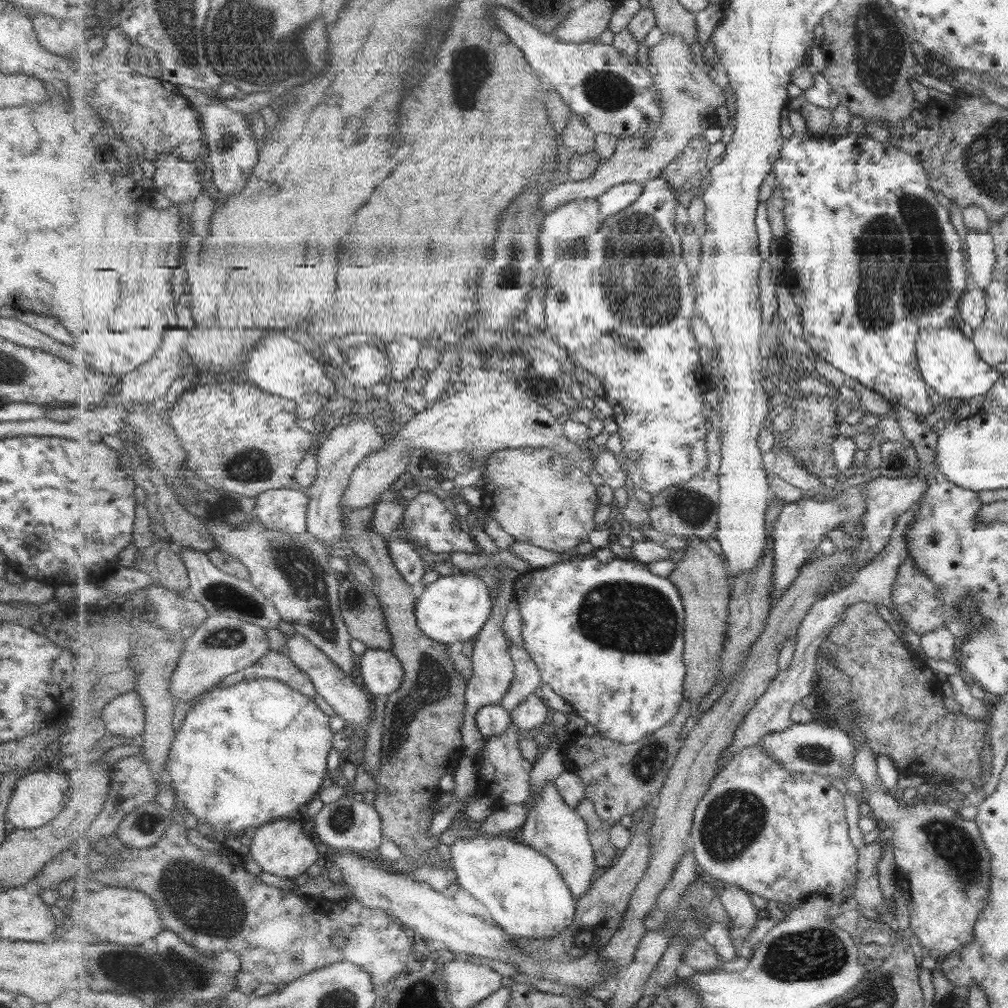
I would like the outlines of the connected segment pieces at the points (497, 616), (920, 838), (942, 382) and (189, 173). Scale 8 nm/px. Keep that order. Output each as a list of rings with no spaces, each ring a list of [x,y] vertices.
[[[500,579],[499,592],[494,599],[494,610],[481,633],[475,638],[473,644],[472,661],[474,662],[474,675],[469,679],[466,690],[467,710],[465,710],[465,722],[461,728],[463,736],[463,748],[465,756],[476,757],[479,751],[483,749],[487,739],[478,730],[476,724],[476,714],[482,706],[497,705],[510,689],[512,680],[516,675],[516,666],[510,653],[511,642],[504,631],[504,623],[507,616],[509,603],[516,599],[517,583],[513,580]]]
[[[847,732],[847,734],[856,744],[853,770],[869,794],[866,804],[870,808],[870,815],[876,822],[881,821],[891,827],[892,834],[889,839],[893,848],[895,868],[897,872],[905,876],[909,887],[907,890],[907,882],[905,882],[903,891],[911,934],[915,935],[921,947],[925,947],[930,953],[939,952],[947,956],[973,940],[972,924],[975,922],[978,912],[983,910],[988,901],[988,884],[991,877],[989,853],[979,837],[975,822],[962,819],[957,809],[951,804],[915,801],[913,806],[901,806],[901,802],[893,799],[890,790],[887,790],[878,780],[877,760],[870,748],[866,747],[864,738],[855,739],[855,734],[852,732]]]
[[[955,325],[919,330],[915,335],[915,354],[918,354],[918,369],[927,387],[932,388],[941,400],[965,400],[987,393],[1001,373],[981,361],[971,340],[965,338]]]
[[[162,152],[153,163],[156,167],[153,175],[155,191],[173,203],[194,203],[203,192],[205,186],[197,172],[201,165],[197,162],[181,160],[172,152]]]

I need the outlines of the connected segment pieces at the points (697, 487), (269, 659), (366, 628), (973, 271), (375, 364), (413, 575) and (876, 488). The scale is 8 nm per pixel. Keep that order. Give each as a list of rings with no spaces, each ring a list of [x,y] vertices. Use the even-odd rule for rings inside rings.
[[[709,469],[681,487],[666,488],[651,498],[651,525],[657,530],[680,537],[706,538],[718,530],[721,490],[720,477]]]
[[[270,650],[258,664],[229,675],[218,686],[233,686],[244,680],[259,678],[279,679],[300,693],[310,696],[329,716],[336,714],[334,706],[319,694],[311,675],[301,670],[287,652],[281,654],[279,651]]]
[[[347,578],[340,585],[342,618],[352,638],[364,643],[369,649],[393,650],[393,637],[388,629],[382,604],[373,588]]]
[[[968,230],[965,235],[965,254],[969,273],[972,276],[970,286],[982,289],[989,284],[990,274],[995,264],[994,244],[988,233]]]
[[[359,344],[355,348],[343,350],[347,356],[345,360],[345,376],[351,380],[351,384],[361,386],[361,388],[373,388],[373,384],[383,382],[391,374],[391,360],[389,360],[388,350],[379,348],[381,356],[375,354],[375,346],[369,344]]]
[[[389,538],[388,547],[391,558],[394,558],[394,563],[402,572],[403,578],[419,590],[420,582],[427,571],[426,562],[421,559],[419,552],[415,551],[411,543],[398,538]]]
[[[881,474],[869,477],[866,482],[867,510],[861,518],[863,530],[861,532],[860,547],[854,554],[856,560],[872,558],[887,544],[889,535],[894,529],[895,519],[923,496],[927,490],[927,483],[923,475],[901,478],[887,478]]]

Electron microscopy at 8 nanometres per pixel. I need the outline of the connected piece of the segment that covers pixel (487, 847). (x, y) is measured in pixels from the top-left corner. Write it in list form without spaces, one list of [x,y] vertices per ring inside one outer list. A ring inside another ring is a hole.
[[[509,835],[459,838],[450,846],[451,868],[458,878],[458,885],[477,899],[503,929],[515,938],[543,939],[556,937],[565,932],[578,912],[578,902],[563,879],[558,866],[547,855],[527,846]]]

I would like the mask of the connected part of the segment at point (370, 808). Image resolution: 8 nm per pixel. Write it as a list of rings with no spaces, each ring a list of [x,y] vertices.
[[[340,798],[337,802],[324,803],[315,820],[315,834],[318,841],[338,851],[377,852],[384,836],[381,816],[375,806],[353,800],[353,798]]]

